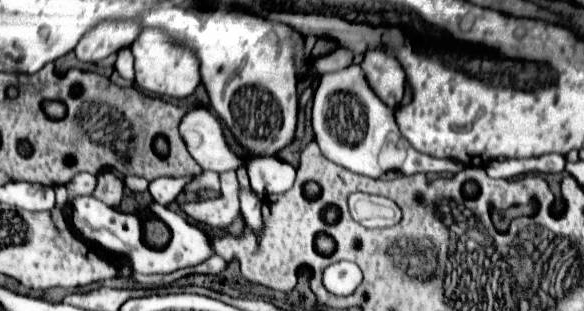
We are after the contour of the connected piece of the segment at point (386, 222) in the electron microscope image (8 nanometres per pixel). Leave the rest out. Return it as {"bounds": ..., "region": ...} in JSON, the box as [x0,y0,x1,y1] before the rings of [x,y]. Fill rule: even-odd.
{"bounds":[349,194,402,228],"region":[[[351,194],[349,211],[352,218],[365,228],[389,228],[399,224],[402,218],[401,208],[381,194]]]}

